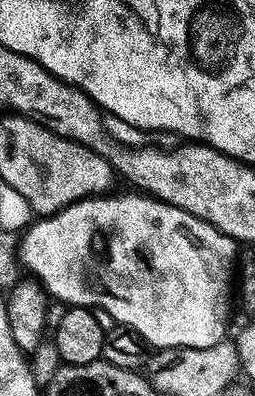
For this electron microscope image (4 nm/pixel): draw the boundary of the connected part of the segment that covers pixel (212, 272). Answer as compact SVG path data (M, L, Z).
M126 191L116 195L114 193L103 194L97 197L86 197L84 200L70 204L60 212L35 220L28 225L21 234L20 259L31 270L29 271L39 282L47 294L57 302L68 307L99 309L112 317L115 324L136 331L146 344L154 349L176 349L180 347L212 347L216 343L225 340L228 327L228 305L230 303L230 279L232 277L232 265L238 257L238 245L231 237L224 235L218 228L204 223L188 211L182 208L172 207L166 201L161 201L149 194L138 191Z

